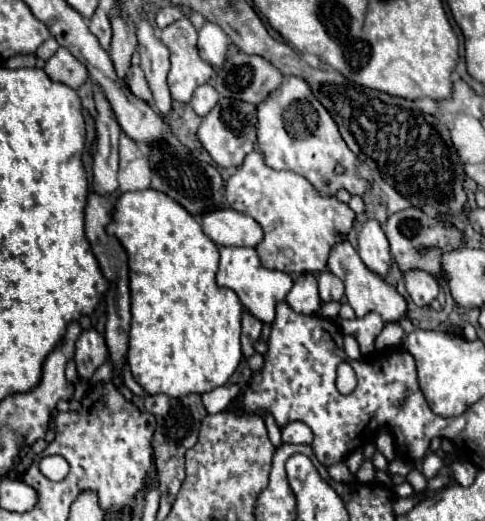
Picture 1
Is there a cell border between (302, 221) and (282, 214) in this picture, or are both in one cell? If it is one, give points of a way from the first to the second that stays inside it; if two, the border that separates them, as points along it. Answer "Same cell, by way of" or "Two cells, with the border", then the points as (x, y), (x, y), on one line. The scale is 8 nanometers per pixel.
Same cell, by way of (292, 215)

